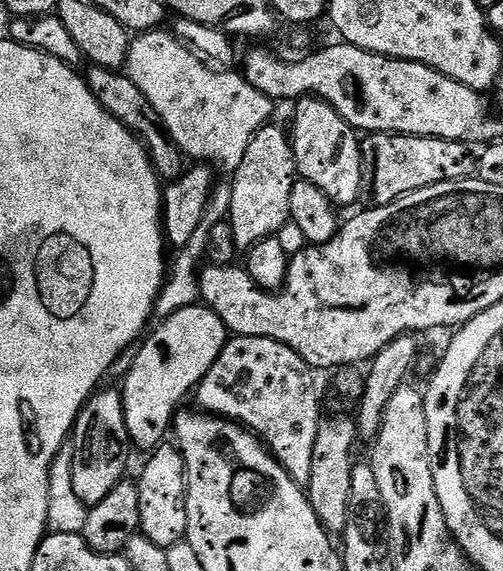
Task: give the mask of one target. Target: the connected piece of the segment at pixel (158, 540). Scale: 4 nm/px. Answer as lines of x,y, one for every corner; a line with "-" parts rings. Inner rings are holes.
169,441
156,447
146,459
149,460
141,471
141,479
136,480
139,489
139,517
141,518
139,531
155,545
168,549
182,542
187,533
185,459
181,456
181,448

